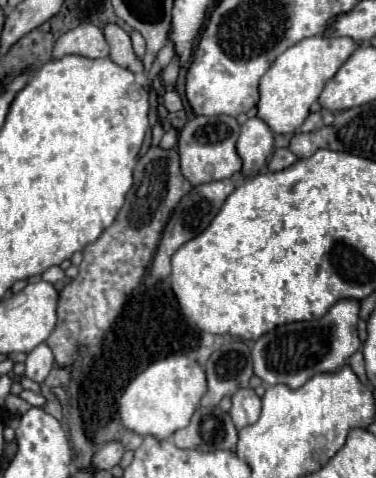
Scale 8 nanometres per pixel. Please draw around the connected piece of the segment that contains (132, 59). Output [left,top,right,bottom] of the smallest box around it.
[103,24,143,72]

